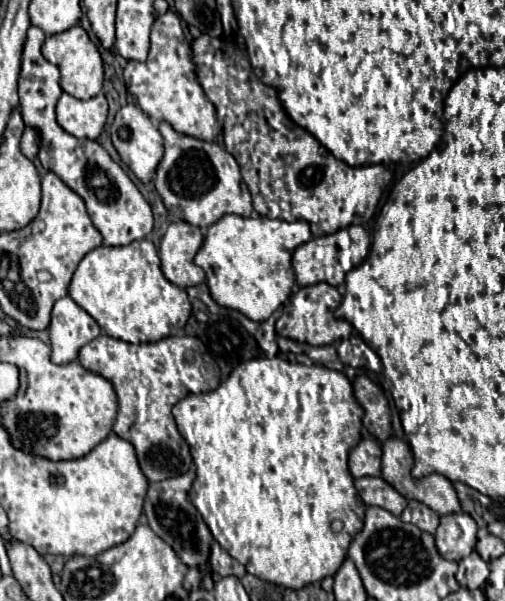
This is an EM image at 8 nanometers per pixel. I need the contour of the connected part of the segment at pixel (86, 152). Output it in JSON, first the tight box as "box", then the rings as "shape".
{"box":[18,26,154,246],"shape":[[[30,26],[24,44],[22,70],[18,78],[18,94],[20,94],[18,110],[24,118],[24,124],[32,126],[40,134],[38,158],[42,166],[46,170],[52,170],[64,184],[68,184],[76,194],[82,196],[88,214],[98,232],[102,234],[106,246],[128,246],[134,240],[146,238],[154,228],[152,206],[146,202],[142,192],[130,180],[130,176],[122,170],[118,162],[110,158],[110,154],[96,140],[76,138],[58,126],[54,108],[62,94],[62,88],[58,84],[60,72],[42,56],[40,48],[44,40],[46,40],[44,32],[36,26]]]}

